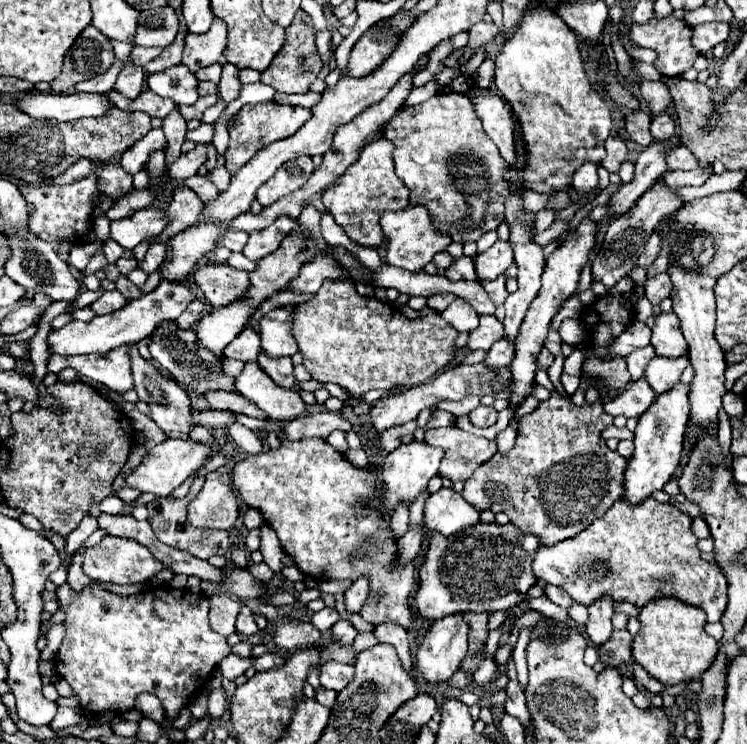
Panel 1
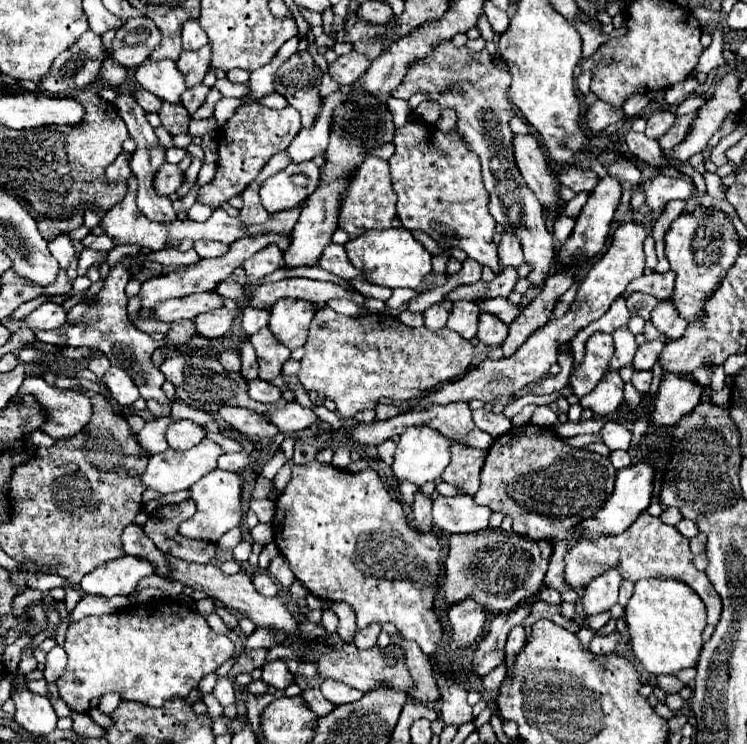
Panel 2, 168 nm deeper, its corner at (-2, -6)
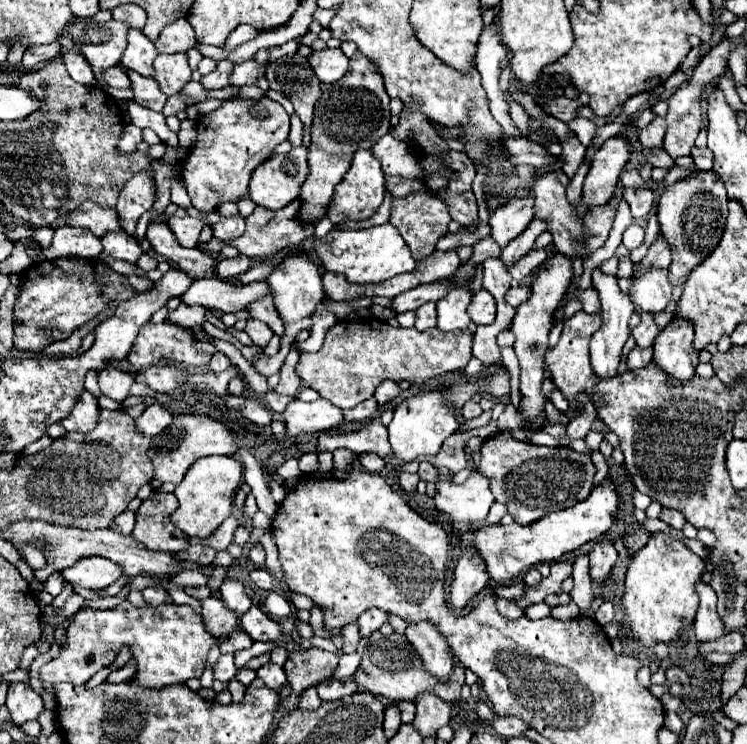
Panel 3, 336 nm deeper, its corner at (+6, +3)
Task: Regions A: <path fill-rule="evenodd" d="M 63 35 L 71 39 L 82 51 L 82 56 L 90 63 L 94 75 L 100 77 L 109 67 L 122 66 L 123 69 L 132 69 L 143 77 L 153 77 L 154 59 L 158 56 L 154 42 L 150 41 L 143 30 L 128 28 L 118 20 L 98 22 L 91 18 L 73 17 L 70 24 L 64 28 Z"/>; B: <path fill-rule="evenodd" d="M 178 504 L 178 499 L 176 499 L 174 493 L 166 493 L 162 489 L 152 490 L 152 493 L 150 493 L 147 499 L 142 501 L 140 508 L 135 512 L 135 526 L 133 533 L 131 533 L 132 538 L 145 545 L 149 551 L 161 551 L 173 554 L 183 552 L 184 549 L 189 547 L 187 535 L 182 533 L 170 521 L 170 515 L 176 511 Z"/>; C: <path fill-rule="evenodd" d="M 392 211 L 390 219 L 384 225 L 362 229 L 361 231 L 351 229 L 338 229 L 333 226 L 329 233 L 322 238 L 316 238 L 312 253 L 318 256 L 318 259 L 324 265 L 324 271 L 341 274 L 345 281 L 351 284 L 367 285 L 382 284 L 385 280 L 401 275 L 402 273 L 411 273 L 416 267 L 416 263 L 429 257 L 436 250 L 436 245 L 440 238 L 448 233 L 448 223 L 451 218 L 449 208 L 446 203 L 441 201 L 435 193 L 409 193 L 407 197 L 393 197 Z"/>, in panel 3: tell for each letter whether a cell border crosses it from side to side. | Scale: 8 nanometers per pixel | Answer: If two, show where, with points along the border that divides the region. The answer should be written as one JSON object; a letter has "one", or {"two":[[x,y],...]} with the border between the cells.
{"A":{"two":[[129,28],[125,49],[118,61],[120,64]]},"B":"one","C":{"two":[[388,223],[397,230],[411,255],[417,261]]}}

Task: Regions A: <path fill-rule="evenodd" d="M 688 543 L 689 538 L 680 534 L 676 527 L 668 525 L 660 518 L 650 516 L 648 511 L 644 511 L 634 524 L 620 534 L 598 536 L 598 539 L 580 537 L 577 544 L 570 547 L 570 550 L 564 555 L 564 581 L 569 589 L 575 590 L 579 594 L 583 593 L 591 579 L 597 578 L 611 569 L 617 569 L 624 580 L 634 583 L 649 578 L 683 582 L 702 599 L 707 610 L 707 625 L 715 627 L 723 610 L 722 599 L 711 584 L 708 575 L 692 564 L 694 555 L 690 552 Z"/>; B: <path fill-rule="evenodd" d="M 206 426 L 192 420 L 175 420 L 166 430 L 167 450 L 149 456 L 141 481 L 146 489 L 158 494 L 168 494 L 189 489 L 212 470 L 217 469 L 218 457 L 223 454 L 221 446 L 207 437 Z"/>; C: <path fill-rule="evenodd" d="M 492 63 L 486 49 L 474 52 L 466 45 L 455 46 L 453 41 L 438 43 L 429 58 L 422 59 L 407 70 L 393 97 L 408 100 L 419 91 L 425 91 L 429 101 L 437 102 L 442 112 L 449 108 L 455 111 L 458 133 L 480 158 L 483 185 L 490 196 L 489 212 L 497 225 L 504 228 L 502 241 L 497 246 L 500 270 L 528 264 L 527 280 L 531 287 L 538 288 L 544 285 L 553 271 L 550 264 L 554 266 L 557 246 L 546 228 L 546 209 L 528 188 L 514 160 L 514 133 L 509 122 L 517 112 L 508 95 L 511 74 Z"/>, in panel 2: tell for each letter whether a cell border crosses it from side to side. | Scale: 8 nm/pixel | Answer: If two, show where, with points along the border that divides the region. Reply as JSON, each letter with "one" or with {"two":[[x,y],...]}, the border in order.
{"A":"one","B":{"two":[[207,437],[204,437],[187,449],[169,448]]},"C":{"two":[[504,233],[511,233],[517,238],[521,244],[524,262]]}}

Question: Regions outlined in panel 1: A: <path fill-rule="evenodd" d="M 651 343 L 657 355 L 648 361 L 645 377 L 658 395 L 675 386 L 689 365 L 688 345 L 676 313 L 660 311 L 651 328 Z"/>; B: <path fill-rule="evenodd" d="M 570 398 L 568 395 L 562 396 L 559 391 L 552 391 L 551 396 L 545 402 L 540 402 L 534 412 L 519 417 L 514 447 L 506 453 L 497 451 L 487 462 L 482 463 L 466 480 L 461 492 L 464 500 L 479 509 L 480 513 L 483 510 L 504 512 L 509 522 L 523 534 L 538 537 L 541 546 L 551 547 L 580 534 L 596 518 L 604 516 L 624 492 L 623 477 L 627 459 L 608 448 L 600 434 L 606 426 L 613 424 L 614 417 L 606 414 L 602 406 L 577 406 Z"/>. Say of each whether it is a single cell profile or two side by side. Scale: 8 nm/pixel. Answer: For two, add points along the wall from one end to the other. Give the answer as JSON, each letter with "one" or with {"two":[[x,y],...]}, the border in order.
{"A":{"two":[[686,353],[675,357],[657,355]]},"B":"one"}

